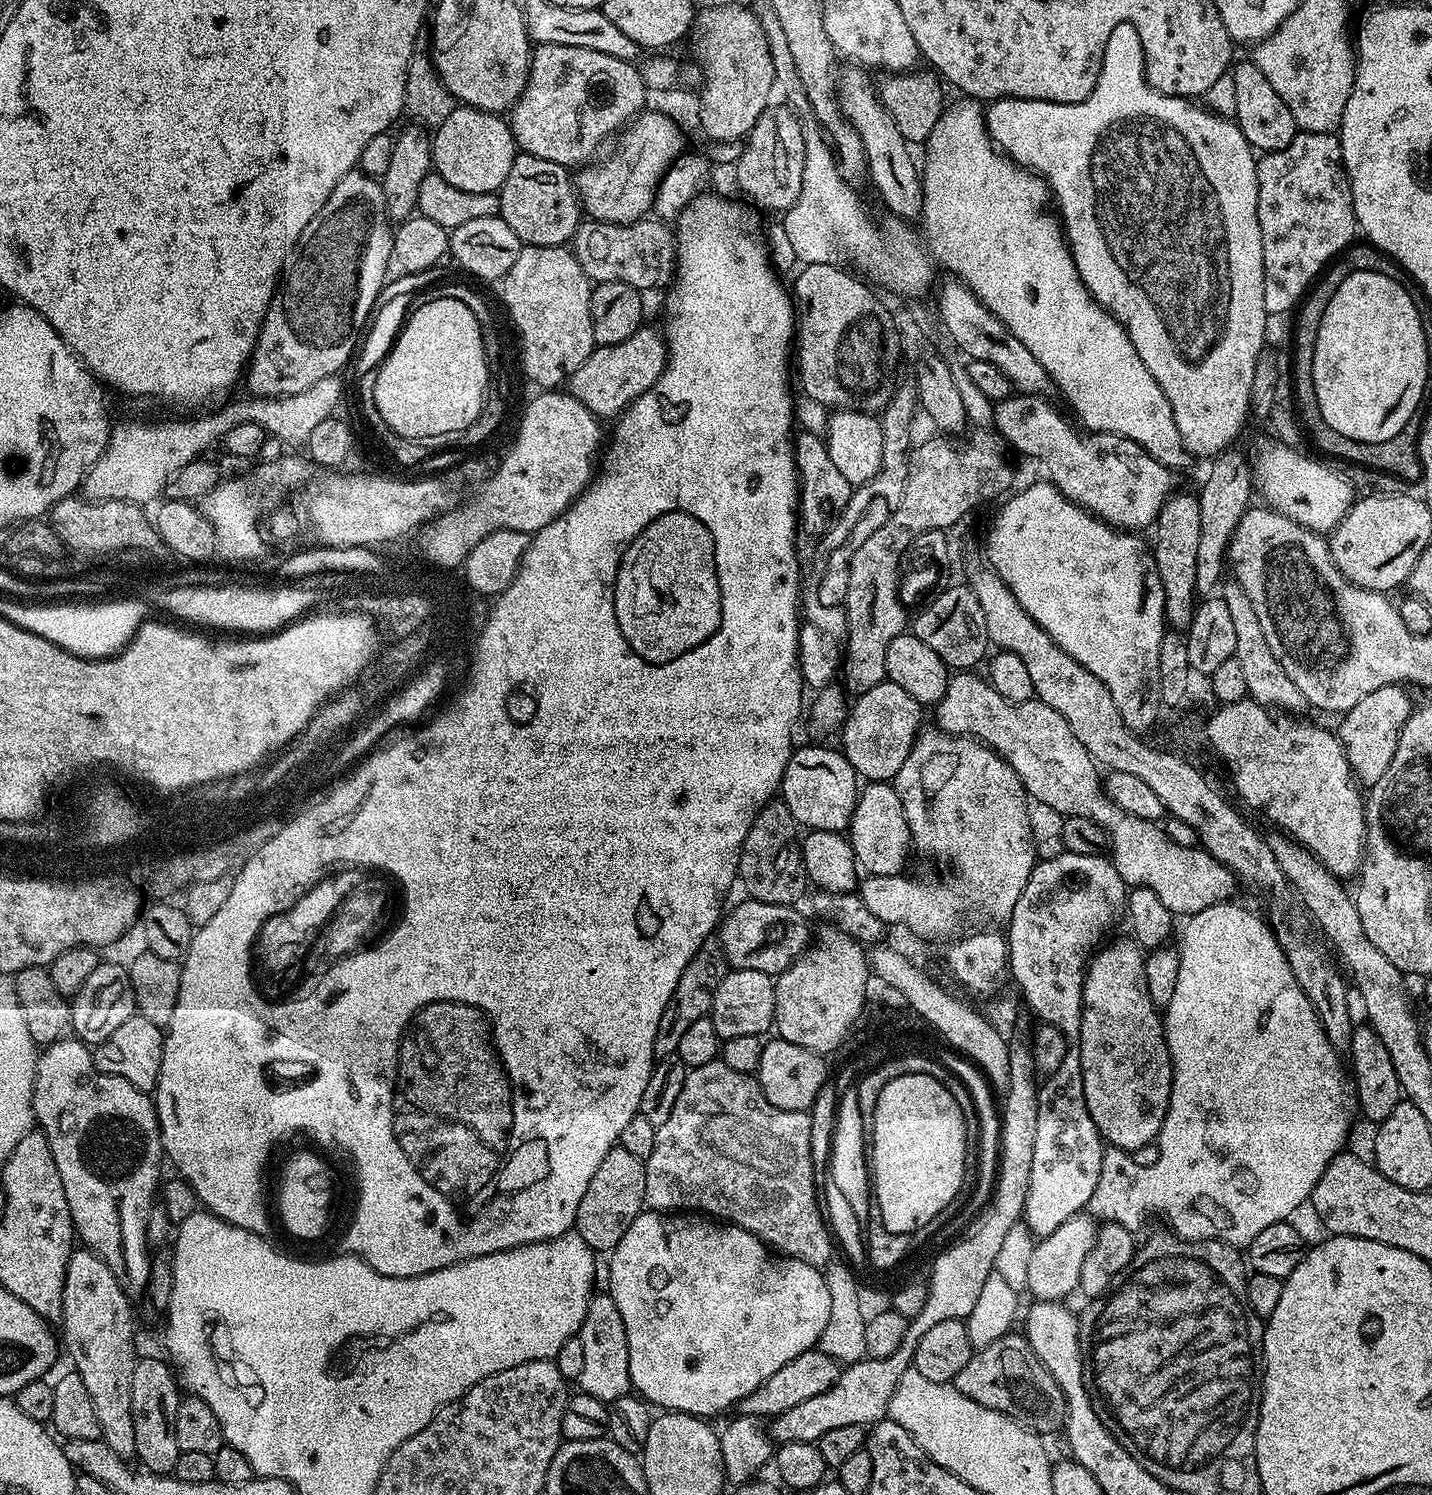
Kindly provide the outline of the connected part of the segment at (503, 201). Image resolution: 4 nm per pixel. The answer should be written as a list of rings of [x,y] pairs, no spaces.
[[[520,152],[506,174],[506,182],[499,190],[500,214],[510,230],[524,246],[558,248],[567,245],[574,230],[580,225],[582,209],[574,187],[573,177],[563,164],[546,162],[546,158],[534,158]]]

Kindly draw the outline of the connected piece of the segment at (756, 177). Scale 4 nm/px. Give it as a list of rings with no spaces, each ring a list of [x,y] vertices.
[[[765,108],[743,145],[744,152],[734,165],[736,184],[744,191],[743,199],[749,205],[757,204],[764,212],[788,212],[798,202],[798,194],[802,194],[802,166],[806,162],[799,115],[788,108]]]

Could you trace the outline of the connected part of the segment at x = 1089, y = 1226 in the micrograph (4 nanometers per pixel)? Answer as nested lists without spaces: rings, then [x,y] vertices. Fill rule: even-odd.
[[[1087,1211],[1077,1212],[1075,1216],[1066,1218],[1066,1222],[1062,1222],[1062,1226],[1058,1226],[1058,1230],[1054,1230],[1054,1234],[1037,1239],[1032,1246],[1030,1254],[1030,1262],[1026,1269],[1026,1278],[1028,1279],[1027,1291],[1033,1292],[1036,1300],[1059,1300],[1063,1301],[1064,1296],[1074,1293],[1080,1287],[1080,1275],[1082,1274],[1082,1262],[1086,1262],[1086,1254],[1090,1254],[1090,1250],[1096,1241],[1096,1233],[1098,1224],[1095,1219]]]

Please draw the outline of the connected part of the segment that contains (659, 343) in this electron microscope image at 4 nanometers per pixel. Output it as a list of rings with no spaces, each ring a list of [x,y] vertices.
[[[641,326],[626,342],[618,342],[614,346],[597,346],[593,348],[586,362],[574,370],[574,374],[566,381],[566,391],[578,402],[593,412],[597,418],[604,416],[619,417],[646,390],[650,390],[658,382],[668,366],[668,346],[664,337],[649,326]]]

